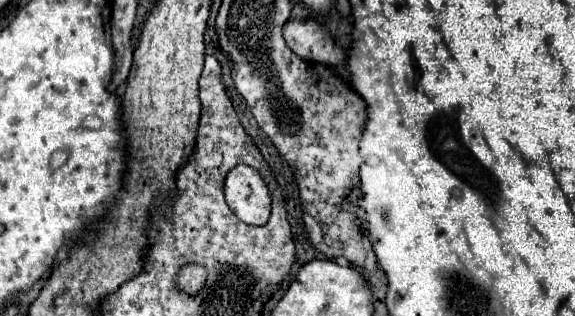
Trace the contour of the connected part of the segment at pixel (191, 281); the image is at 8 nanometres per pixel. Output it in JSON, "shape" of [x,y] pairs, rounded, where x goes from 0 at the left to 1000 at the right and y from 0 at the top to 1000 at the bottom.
{"shape":[[[320,835],[306,867],[303,905],[327,937],[341,937],[358,905],[358,873],[362,873],[362,861],[358,861],[355,842]]]}

